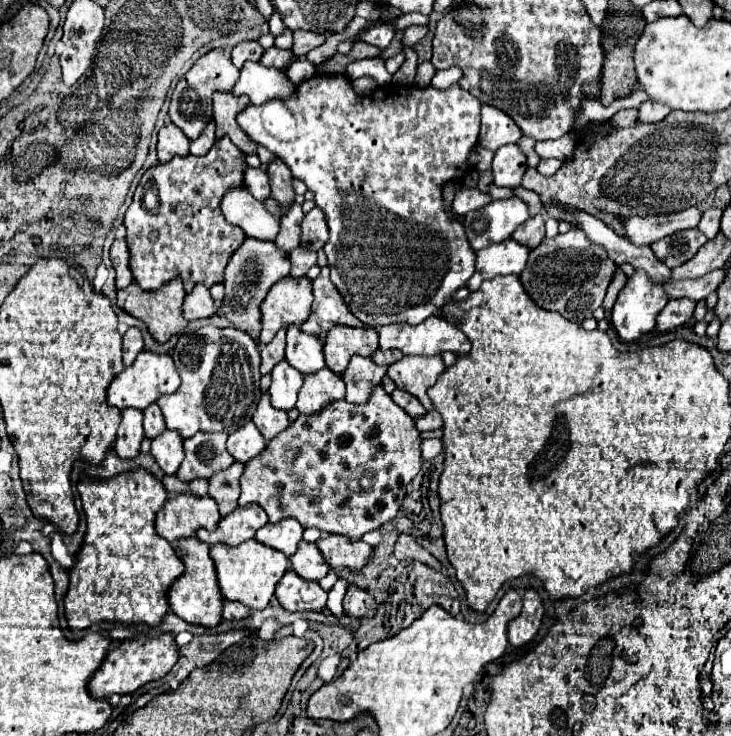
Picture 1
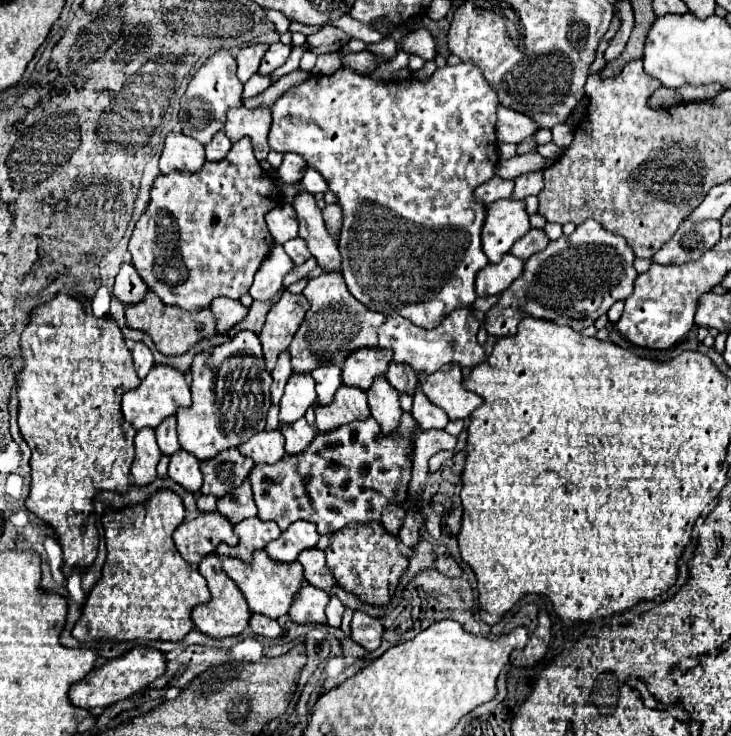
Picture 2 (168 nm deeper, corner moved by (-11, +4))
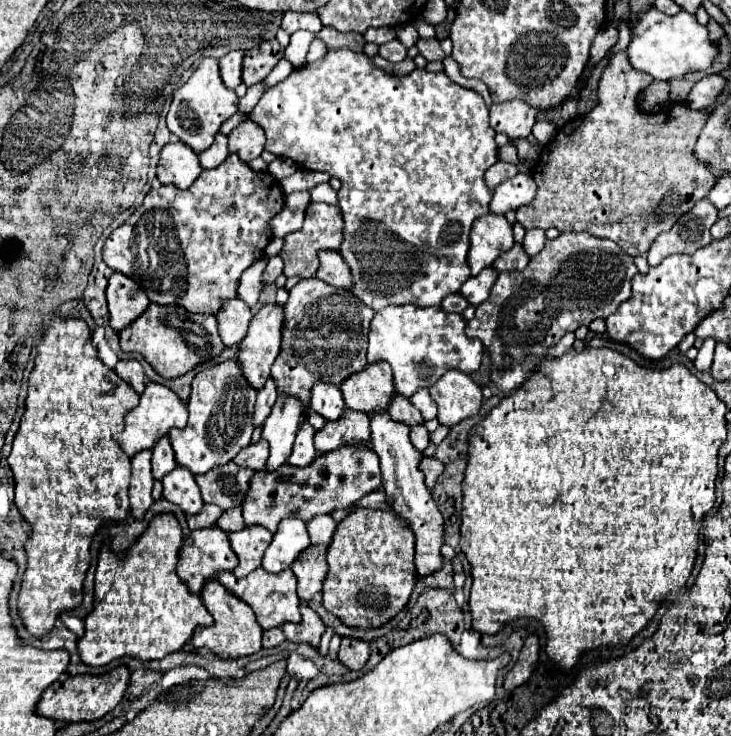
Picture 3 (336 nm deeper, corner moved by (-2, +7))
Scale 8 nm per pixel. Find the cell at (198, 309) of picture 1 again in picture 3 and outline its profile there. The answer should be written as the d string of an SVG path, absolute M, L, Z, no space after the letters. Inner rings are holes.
M241 300L223 302L223 314L217 314L219 320L219 336L225 346L239 344L243 334L247 332L247 324L253 318L249 306Z

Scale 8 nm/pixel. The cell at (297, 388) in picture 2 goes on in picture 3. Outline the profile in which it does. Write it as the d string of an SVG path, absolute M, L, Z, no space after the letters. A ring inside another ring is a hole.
M277 398L261 434L263 440L267 440L271 446L267 470L273 472L287 462L293 450L297 430L299 430L299 402L291 402L291 398Z

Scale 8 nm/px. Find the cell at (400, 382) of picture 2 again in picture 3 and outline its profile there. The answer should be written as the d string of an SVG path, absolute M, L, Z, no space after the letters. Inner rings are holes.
M399 394L391 400L387 412L391 414L393 420L403 422L403 424L407 424L409 428L413 428L413 426L417 426L417 424L425 424L423 416L421 416L415 408L411 408L409 398L403 398L403 396L399 396Z

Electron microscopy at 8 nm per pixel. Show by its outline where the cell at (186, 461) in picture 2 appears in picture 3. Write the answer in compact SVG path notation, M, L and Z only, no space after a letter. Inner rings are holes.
M177 466L167 478L163 480L163 498L177 504L187 516L199 514L205 506L195 476L181 466Z

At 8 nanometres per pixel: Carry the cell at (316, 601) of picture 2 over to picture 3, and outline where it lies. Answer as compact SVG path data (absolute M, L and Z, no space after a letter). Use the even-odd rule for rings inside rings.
M301 604L301 624L295 626L295 624L287 624L287 626L281 626L287 640L289 642L305 642L313 648L319 648L319 642L321 642L321 636L325 634L325 624L321 622L319 614L313 612L307 604Z

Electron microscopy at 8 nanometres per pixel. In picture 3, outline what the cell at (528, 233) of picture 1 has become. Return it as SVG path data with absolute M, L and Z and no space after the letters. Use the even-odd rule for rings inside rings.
M515 244L507 254L503 254L503 258L493 262L493 268L501 274L501 272L511 272L511 270L523 270L529 262L529 256L523 252L521 244Z

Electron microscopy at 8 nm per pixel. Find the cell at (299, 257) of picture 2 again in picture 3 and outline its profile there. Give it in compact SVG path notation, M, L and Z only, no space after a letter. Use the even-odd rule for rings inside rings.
M279 256L269 258L267 266L263 270L263 284L273 284L281 272L283 272L283 260Z

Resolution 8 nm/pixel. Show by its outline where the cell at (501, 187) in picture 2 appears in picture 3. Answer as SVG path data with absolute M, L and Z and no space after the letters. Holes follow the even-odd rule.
M497 162L493 164L487 172L485 172L485 182L489 188L497 188L503 180L513 178L515 174L519 174L517 164L509 164L509 162Z

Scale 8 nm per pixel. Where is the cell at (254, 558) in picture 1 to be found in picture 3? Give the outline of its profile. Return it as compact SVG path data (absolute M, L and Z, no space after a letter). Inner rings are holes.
M263 568L253 570L247 578L235 578L233 574L219 574L219 582L231 592L235 598L249 604L257 616L257 622L263 630L277 628L285 622L301 622L299 612L299 596L297 596L297 578L291 570L283 570L283 574L267 574Z

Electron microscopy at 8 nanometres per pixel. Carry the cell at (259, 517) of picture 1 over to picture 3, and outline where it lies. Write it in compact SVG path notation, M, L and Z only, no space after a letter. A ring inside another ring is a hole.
M261 526L245 528L235 534L229 534L231 546L239 558L239 566L233 570L237 578L245 578L249 572L261 566L263 554L271 542L273 534L269 530L263 530Z

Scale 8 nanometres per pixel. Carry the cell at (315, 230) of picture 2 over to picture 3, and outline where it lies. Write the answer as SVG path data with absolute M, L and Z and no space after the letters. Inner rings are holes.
M325 250L323 254L319 254L319 262L321 262L321 266L317 270L317 278L321 278L323 282L327 282L335 288L343 288L343 290L353 288L351 270L339 252Z

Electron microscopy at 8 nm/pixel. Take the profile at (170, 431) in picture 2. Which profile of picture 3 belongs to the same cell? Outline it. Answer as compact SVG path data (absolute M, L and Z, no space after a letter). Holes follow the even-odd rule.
M163 438L153 450L153 478L163 480L175 468L175 454L171 454L169 438Z

